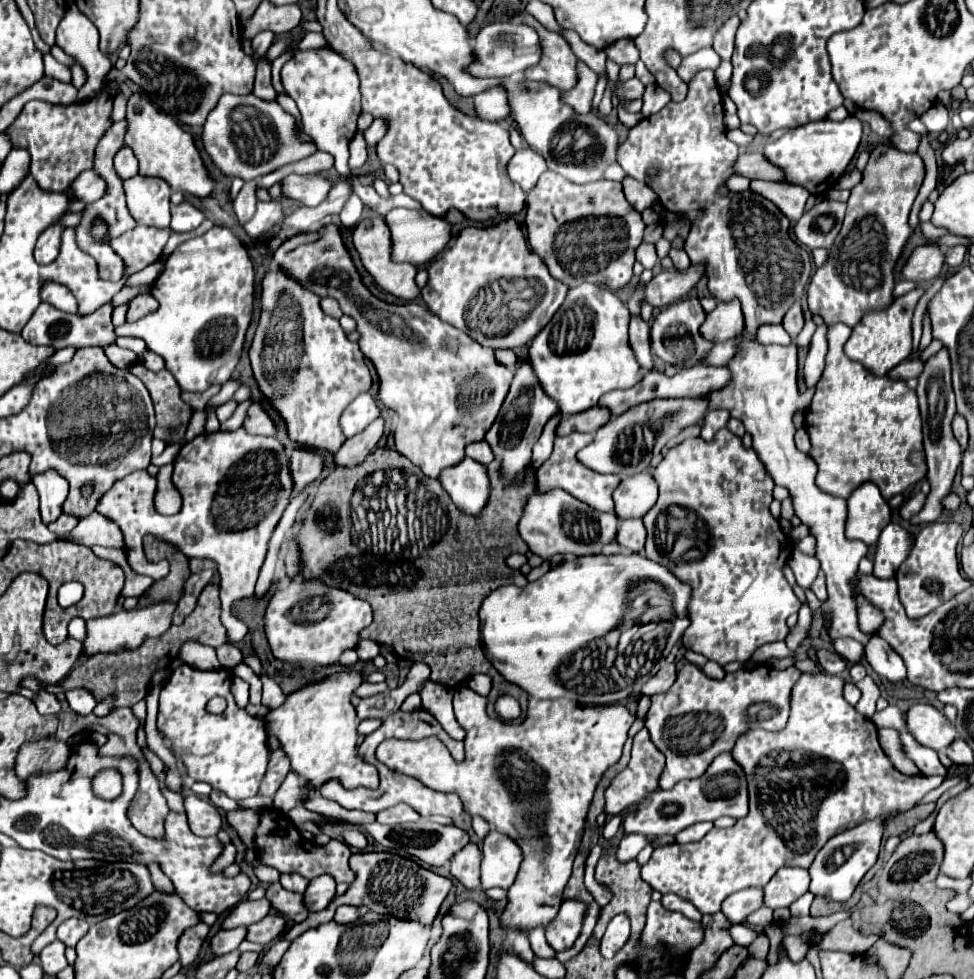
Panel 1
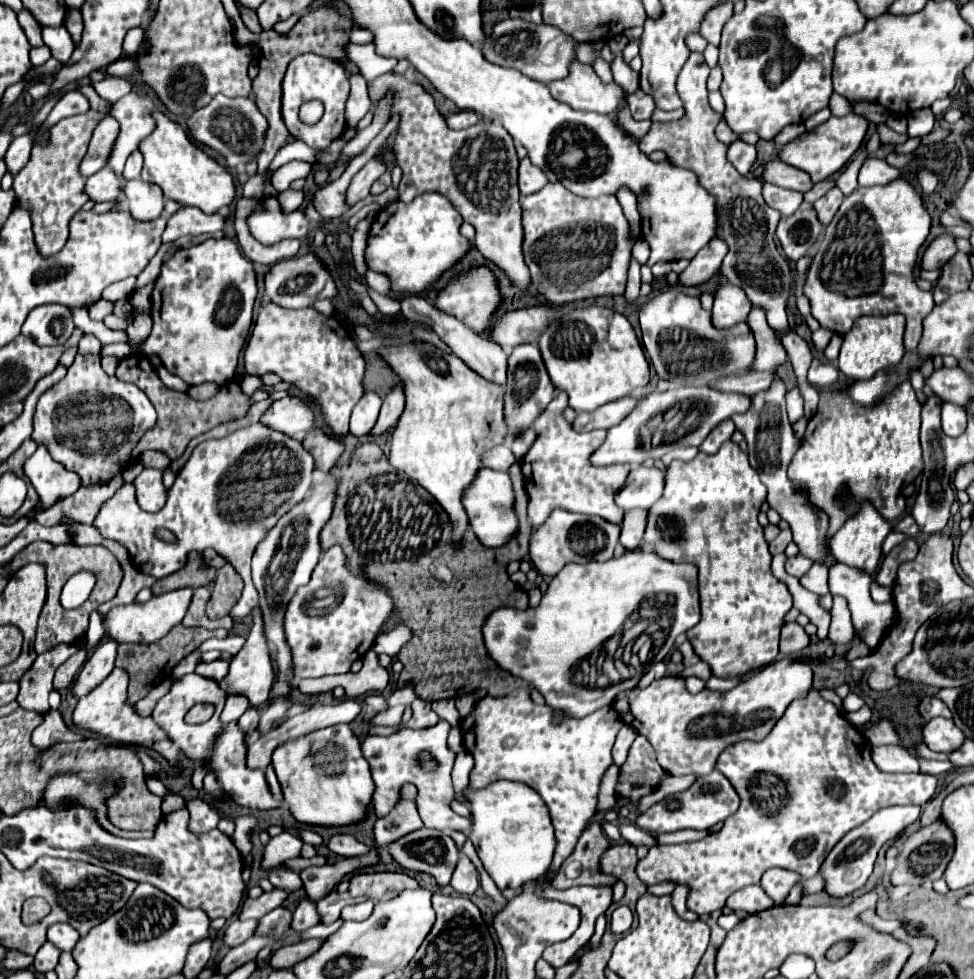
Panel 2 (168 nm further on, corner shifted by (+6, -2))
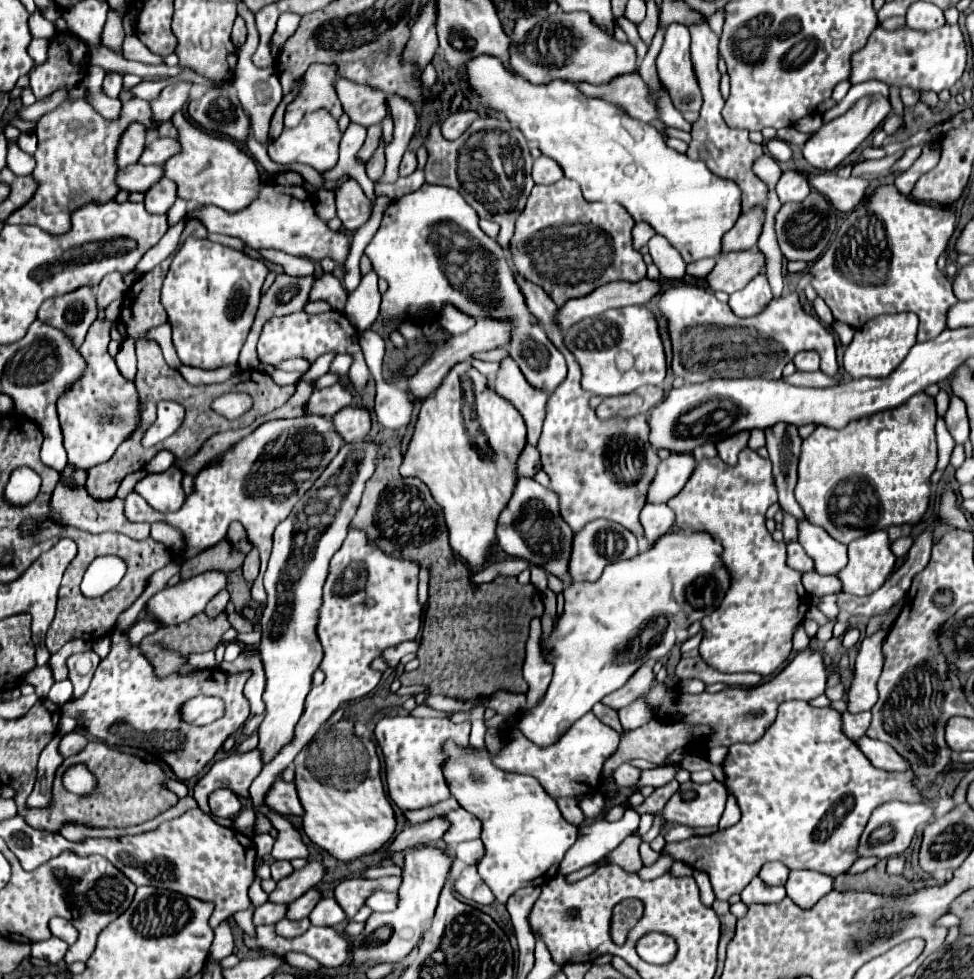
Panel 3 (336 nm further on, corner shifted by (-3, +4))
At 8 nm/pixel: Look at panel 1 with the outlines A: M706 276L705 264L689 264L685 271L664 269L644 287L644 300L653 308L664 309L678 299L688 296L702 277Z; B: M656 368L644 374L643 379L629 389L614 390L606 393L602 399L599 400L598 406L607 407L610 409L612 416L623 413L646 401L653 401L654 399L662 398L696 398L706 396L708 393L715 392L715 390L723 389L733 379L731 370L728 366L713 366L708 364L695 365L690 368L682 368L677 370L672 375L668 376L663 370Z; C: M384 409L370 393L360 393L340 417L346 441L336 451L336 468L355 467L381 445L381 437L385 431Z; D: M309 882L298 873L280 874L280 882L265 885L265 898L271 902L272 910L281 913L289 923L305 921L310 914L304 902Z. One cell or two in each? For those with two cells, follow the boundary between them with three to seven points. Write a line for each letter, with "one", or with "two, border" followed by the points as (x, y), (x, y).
A: one
B: one
C: two, border (382, 415), (377, 416), (360, 432), (346, 438)
D: two, border (280, 882), (284, 888), (303, 894)

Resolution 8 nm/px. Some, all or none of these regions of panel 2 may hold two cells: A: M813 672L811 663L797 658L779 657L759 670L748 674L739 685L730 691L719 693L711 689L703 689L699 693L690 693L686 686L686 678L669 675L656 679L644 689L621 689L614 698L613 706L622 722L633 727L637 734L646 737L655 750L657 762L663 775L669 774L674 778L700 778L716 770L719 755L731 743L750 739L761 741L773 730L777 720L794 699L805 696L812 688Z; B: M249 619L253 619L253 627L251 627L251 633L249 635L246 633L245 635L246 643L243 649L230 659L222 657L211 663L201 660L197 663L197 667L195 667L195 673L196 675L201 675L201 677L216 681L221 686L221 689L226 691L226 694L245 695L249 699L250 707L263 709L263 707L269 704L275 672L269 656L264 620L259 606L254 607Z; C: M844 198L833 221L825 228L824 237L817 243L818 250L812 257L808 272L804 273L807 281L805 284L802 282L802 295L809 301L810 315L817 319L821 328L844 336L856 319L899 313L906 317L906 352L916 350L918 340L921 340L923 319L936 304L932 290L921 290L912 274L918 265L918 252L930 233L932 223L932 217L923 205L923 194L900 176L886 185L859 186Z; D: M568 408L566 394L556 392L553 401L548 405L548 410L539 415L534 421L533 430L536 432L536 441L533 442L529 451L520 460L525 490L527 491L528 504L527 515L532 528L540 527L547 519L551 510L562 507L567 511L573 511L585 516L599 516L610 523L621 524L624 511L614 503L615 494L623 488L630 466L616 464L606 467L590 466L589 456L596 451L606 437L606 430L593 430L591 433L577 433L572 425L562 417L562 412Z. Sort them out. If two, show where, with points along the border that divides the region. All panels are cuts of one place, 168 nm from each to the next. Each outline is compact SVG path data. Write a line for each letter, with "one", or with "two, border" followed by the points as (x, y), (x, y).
A: one
B: two, border (229, 659), (228, 672), (217, 683)
C: one
D: one

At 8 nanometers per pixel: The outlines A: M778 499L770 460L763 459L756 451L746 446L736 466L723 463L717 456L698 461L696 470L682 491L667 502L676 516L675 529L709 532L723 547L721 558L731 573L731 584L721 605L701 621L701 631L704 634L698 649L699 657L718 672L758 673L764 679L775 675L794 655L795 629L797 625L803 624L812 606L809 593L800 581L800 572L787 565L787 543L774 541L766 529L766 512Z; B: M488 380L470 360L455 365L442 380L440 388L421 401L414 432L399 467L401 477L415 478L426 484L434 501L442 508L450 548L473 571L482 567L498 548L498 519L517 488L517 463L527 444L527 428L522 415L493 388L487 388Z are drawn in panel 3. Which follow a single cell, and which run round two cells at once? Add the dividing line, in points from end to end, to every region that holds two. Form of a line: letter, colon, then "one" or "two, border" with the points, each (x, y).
A: one
B: one

